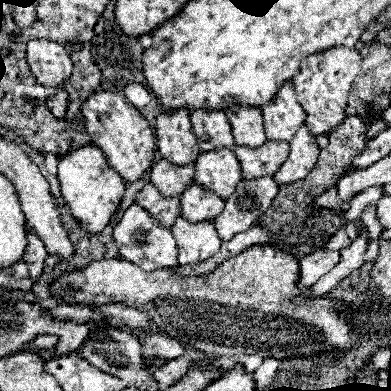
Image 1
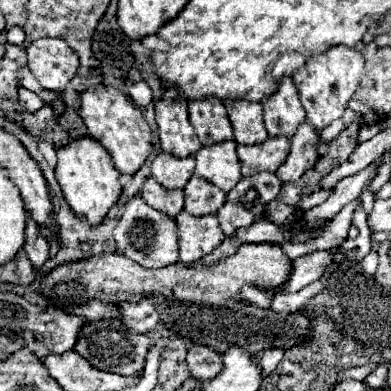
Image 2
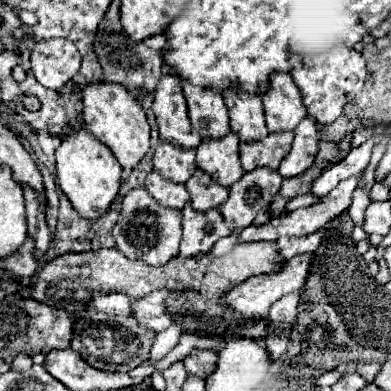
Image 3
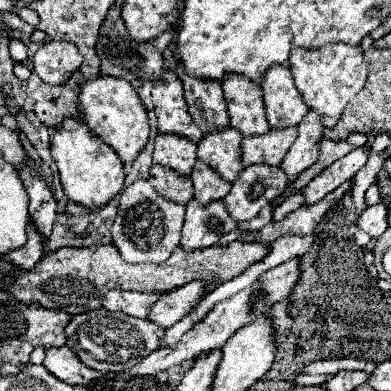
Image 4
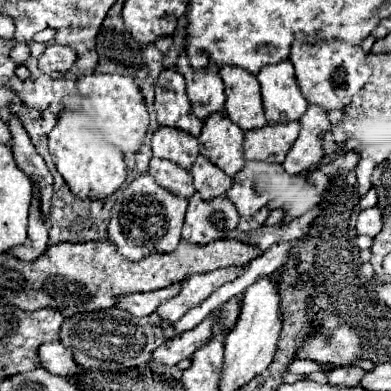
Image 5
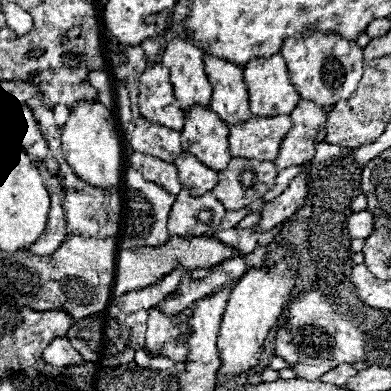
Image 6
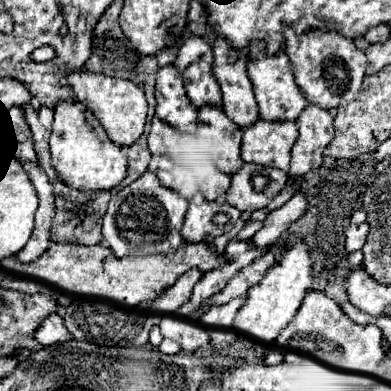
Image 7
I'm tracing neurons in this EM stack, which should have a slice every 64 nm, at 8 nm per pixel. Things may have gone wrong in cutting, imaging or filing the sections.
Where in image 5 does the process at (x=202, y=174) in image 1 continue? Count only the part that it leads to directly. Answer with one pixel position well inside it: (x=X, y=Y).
(x=221, y=140)

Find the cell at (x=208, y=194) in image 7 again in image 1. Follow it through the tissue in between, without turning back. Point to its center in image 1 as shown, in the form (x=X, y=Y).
(x=199, y=206)

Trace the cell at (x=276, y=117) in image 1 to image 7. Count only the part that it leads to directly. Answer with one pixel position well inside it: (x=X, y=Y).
(x=276, y=89)

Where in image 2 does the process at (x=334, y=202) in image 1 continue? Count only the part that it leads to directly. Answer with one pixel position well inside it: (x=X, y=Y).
(x=314, y=200)

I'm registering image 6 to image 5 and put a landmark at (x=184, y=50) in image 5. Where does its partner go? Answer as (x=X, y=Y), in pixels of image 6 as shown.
(x=170, y=50)

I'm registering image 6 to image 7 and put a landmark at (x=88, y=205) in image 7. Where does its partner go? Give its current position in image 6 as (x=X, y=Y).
(x=107, y=194)

